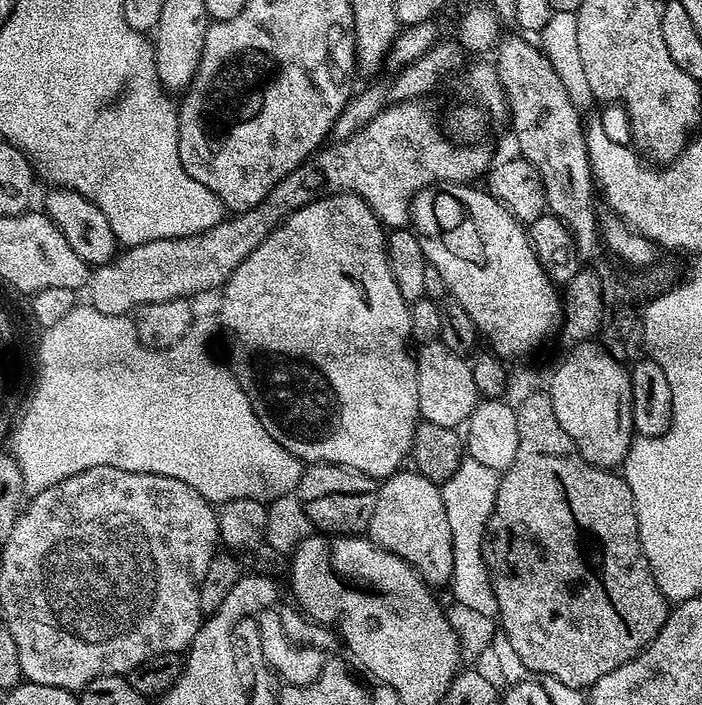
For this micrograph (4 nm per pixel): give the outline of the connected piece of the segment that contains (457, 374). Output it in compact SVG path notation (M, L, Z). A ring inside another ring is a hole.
M439 342L421 343L415 353L418 378L418 406L421 421L459 429L477 406L478 393L474 386L472 364Z

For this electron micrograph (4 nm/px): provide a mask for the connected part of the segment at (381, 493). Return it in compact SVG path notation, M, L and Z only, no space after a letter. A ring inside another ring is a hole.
M401 470L387 477L379 485L374 514L366 533L367 539L376 547L404 560L433 589L443 584L445 587L451 581L454 566L450 518L446 518L446 506L440 490L441 485L427 480L416 470Z

